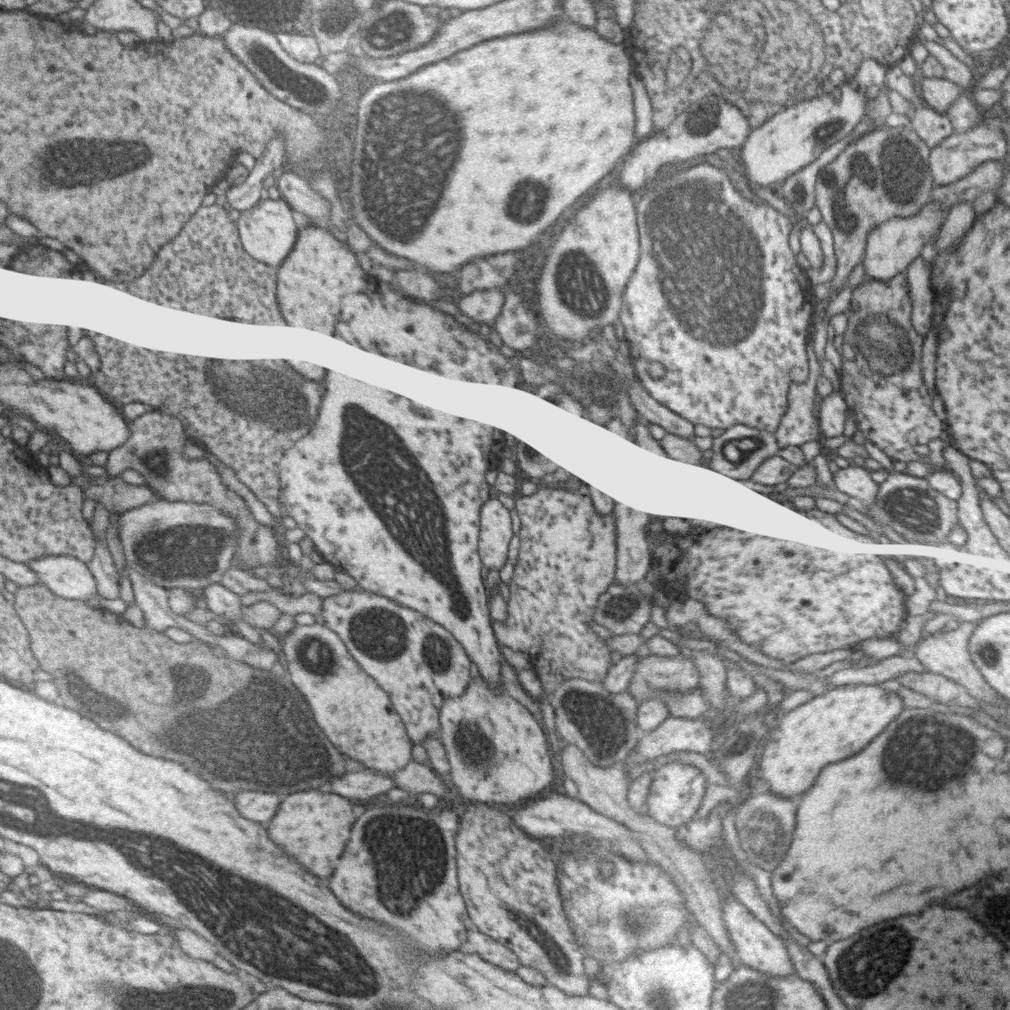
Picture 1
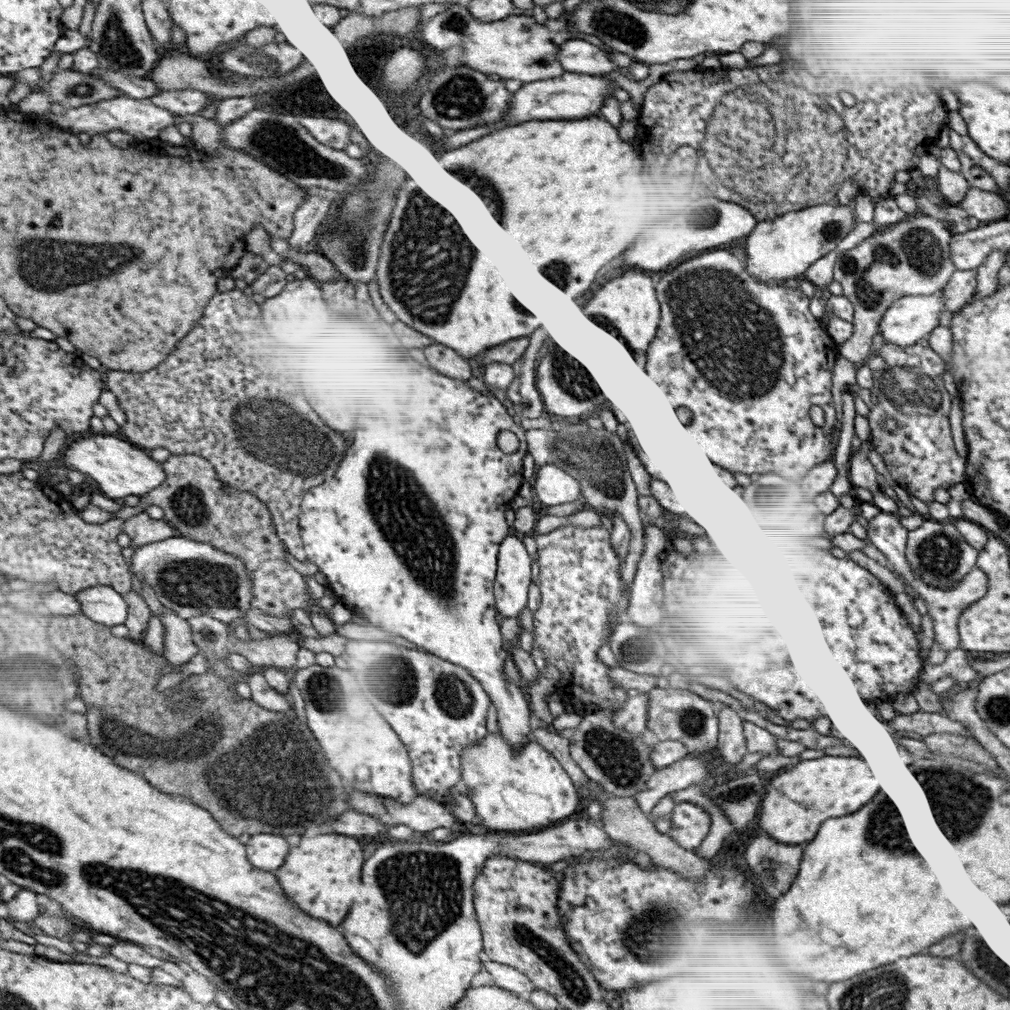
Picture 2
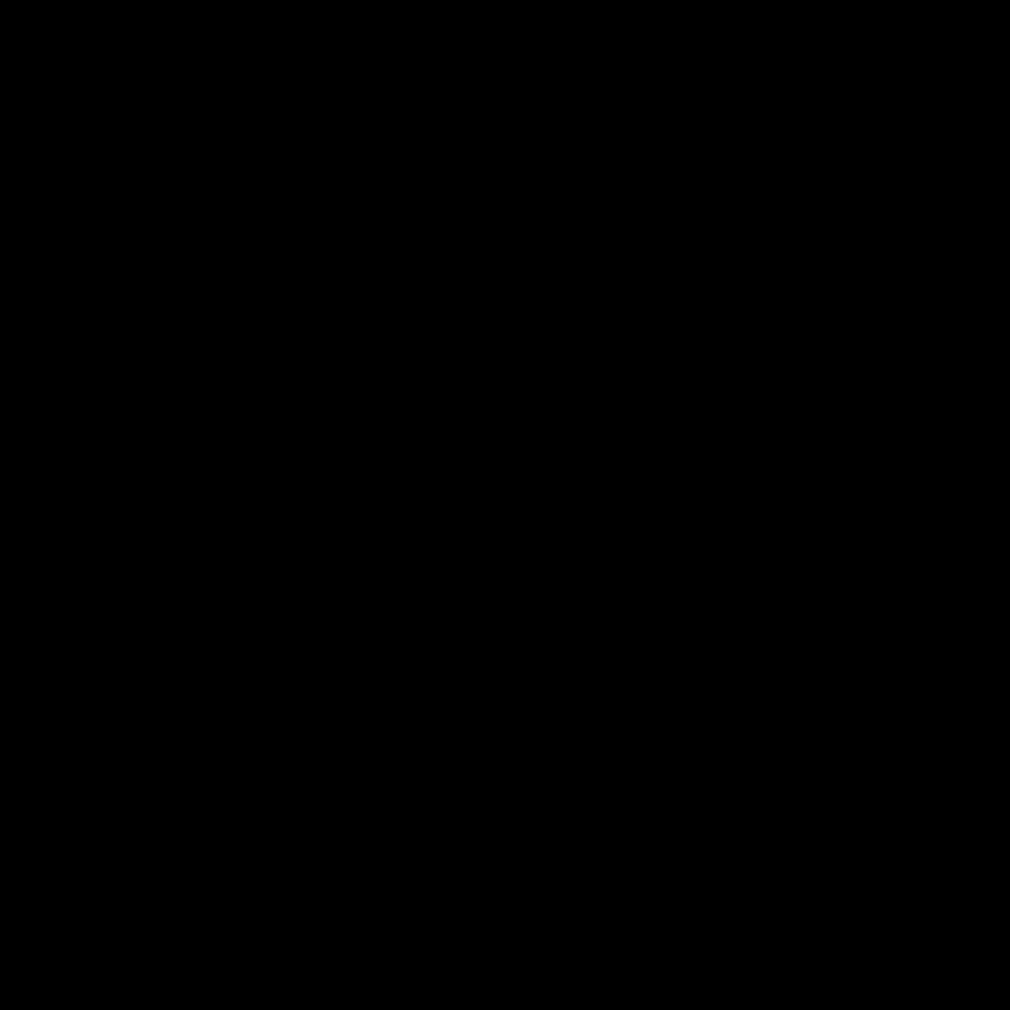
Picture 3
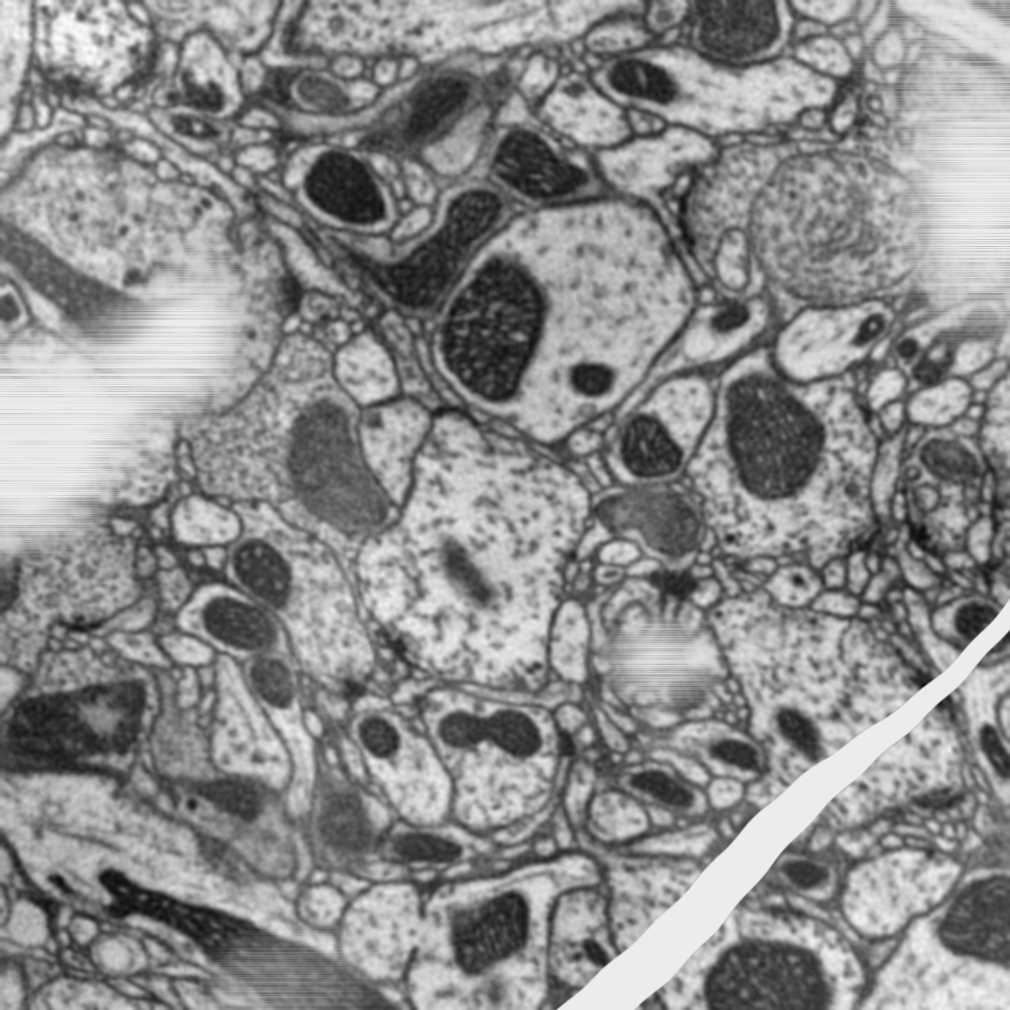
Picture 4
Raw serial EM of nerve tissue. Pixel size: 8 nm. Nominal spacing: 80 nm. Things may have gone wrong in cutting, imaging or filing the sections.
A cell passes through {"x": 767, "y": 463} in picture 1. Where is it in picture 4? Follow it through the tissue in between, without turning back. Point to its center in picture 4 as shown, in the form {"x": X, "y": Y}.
{"x": 837, "y": 602}

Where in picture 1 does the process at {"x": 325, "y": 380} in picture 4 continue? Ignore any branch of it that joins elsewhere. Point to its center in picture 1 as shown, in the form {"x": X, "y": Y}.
{"x": 207, "y": 276}

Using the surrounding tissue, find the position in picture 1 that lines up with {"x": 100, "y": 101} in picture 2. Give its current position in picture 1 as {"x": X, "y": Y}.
{"x": 107, "y": 2}

